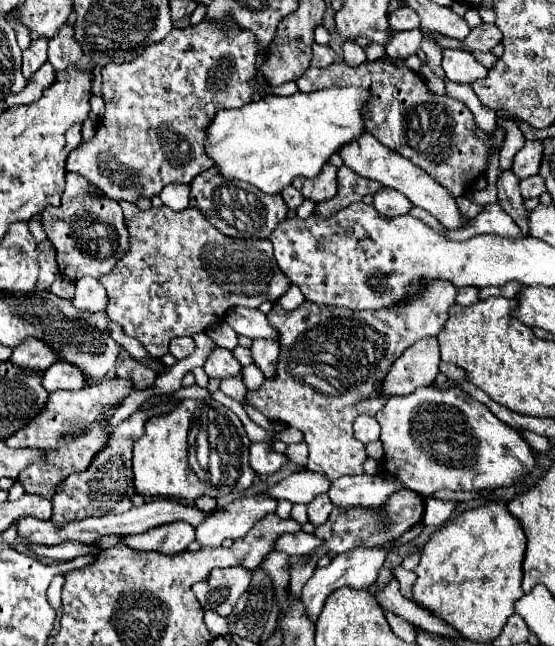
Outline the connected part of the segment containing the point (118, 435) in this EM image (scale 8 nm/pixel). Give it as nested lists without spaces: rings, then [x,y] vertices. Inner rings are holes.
[[[158,403],[156,407],[152,407],[148,411],[132,413],[126,421],[122,421],[114,429],[106,447],[100,453],[96,453],[96,457],[92,459],[92,463],[86,471],[72,473],[64,481],[60,481],[60,487],[56,489],[56,493],[52,497],[54,513],[58,513],[58,525],[64,527],[64,523],[68,523],[72,519],[74,521],[86,519],[86,517],[90,517],[90,509],[110,509],[108,505],[122,503],[122,513],[124,513],[132,507],[132,497],[136,495],[136,489],[132,489],[132,443],[144,433],[146,419],[160,415],[164,411],[170,411],[172,405],[174,403]],[[64,483],[66,483],[66,489],[64,489]]]

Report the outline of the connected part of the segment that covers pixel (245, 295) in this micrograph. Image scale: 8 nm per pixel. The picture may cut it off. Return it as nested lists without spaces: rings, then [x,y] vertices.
[[[120,203],[124,211],[124,221],[130,231],[130,251],[116,265],[116,271],[100,277],[108,293],[108,317],[122,327],[130,337],[138,339],[152,357],[160,359],[168,353],[168,343],[172,337],[194,335],[206,331],[210,325],[220,321],[232,305],[260,305],[262,301],[276,301],[282,297],[290,279],[280,271],[274,255],[272,243],[268,239],[246,241],[232,239],[216,231],[196,207],[186,207],[184,211],[172,211],[170,207],[150,207],[146,211],[138,209],[134,203]]]

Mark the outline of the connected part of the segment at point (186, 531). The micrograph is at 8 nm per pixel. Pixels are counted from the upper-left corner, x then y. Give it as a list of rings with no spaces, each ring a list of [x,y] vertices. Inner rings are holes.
[[[184,521],[166,523],[140,535],[128,535],[124,543],[138,551],[160,551],[166,555],[182,553],[194,541],[194,527]]]

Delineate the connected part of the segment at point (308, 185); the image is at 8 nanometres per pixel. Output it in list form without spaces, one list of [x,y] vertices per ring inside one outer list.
[[[330,163],[324,165],[324,171],[320,171],[320,175],[316,175],[316,179],[294,179],[292,185],[310,201],[320,203],[326,199],[332,199],[338,191],[336,185],[336,167],[332,167]]]

